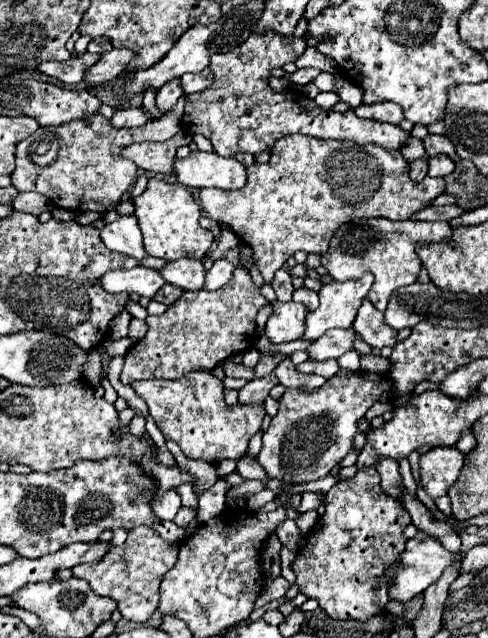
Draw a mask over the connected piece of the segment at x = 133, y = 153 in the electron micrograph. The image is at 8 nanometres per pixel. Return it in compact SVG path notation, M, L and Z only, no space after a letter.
M183 130L175 138L165 140L165 142L131 144L123 150L123 156L133 160L143 170L157 172L157 174L171 174L177 148L189 146L191 140L193 140L193 134L187 134L187 130Z

